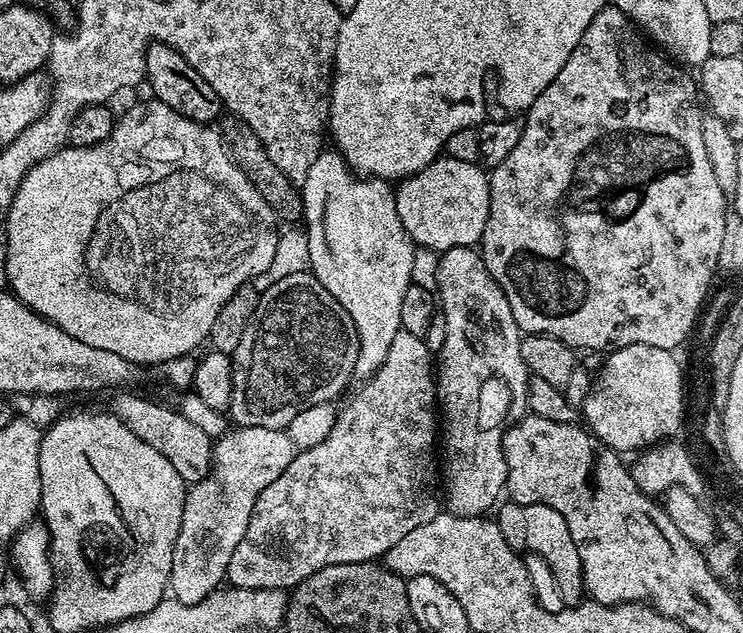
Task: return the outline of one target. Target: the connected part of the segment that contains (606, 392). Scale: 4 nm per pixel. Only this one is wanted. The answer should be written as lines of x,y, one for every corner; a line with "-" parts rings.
645,344
609,351
606,356
608,361
601,366
600,373
595,373
592,389
582,409
582,420
585,420
583,423
587,431
607,448
613,448
621,454
647,450
654,444
675,437
672,435
679,430
680,419
684,416
684,376
680,373
679,362
672,356
675,355
669,349

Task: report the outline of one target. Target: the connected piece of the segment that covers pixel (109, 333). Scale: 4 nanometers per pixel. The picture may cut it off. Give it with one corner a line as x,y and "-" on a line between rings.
148,98
145,104
134,105
121,120
119,117
112,125
111,134
102,142
89,148
65,146
50,158
38,162
28,171
26,178
22,178
6,219
8,249
3,255
6,258
7,287
12,295
43,320
66,330
70,338
78,338
78,342
86,342
86,346
94,346
98,350
111,350
118,354
118,358
126,358
141,366
159,366
167,360
195,353
195,348
208,340
214,318
218,318
222,306
230,302
234,290
255,281
256,276
270,266
280,237
276,215
270,206
266,206
266,198
258,194
250,178
246,178
246,174
242,174
240,167
232,161
219,131
170,110
170,106
155,98

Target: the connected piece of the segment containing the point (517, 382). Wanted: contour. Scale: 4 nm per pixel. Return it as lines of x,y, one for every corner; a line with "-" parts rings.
471,247
451,248
439,253
439,258
436,292
448,331
434,368
436,398
442,413
442,500
454,516
484,516
497,507
500,491
505,491
508,482
504,434
510,421
521,420
528,412
530,373
526,362
522,362
522,333
514,322
510,302
506,302
506,294
502,294
490,270
486,270
484,257

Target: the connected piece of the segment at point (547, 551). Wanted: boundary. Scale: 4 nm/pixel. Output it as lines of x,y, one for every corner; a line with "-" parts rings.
506,500
497,507
494,519
502,531
502,536
512,549
519,552
535,550
547,562
557,580
558,590
565,607
583,603
586,593
581,558
570,536
570,530
567,529
566,520
558,510
552,510
545,504
527,505

